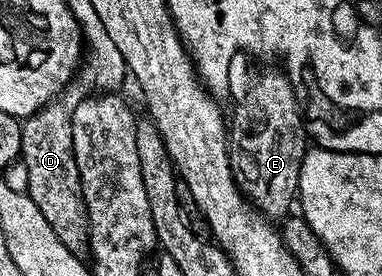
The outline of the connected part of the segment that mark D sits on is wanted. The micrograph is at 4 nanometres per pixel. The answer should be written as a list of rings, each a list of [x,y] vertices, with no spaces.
[[[54,100],[41,110],[36,110],[29,118],[21,123],[21,145],[20,161],[25,162],[24,189],[29,198],[35,200],[35,208],[43,212],[43,220],[51,224],[51,232],[63,240],[63,244],[72,254],[84,255],[89,249],[89,209],[85,203],[83,184],[79,176],[79,164],[75,160],[75,148],[73,147],[73,119],[68,109],[60,106],[60,101]]]

